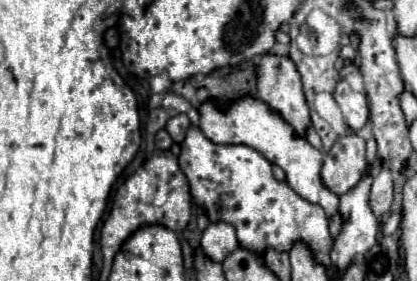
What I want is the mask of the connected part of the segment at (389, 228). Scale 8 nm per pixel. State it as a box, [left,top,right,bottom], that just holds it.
[382,211,401,235]

